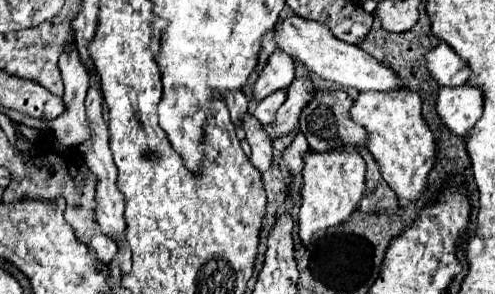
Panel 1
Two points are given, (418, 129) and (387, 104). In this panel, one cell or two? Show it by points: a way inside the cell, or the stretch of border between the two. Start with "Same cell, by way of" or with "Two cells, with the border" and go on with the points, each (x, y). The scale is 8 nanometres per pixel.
Same cell, by way of (414, 119), (408, 123)

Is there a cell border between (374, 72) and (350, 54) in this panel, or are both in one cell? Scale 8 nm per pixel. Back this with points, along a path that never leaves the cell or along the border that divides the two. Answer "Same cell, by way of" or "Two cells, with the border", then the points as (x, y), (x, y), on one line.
Same cell, by way of (362, 64)

